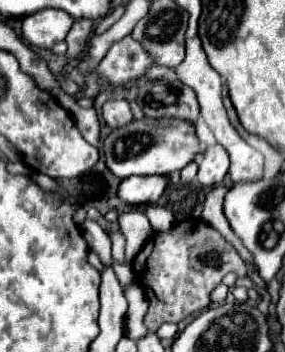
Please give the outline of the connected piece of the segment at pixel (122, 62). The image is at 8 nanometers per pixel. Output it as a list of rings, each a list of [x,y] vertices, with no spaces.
[[[125,36],[109,48],[96,72],[104,75],[109,84],[119,86],[133,78],[139,78],[149,66],[153,66],[151,56],[147,56],[147,52],[143,52],[143,48],[139,48],[139,44],[131,40],[131,36]]]

